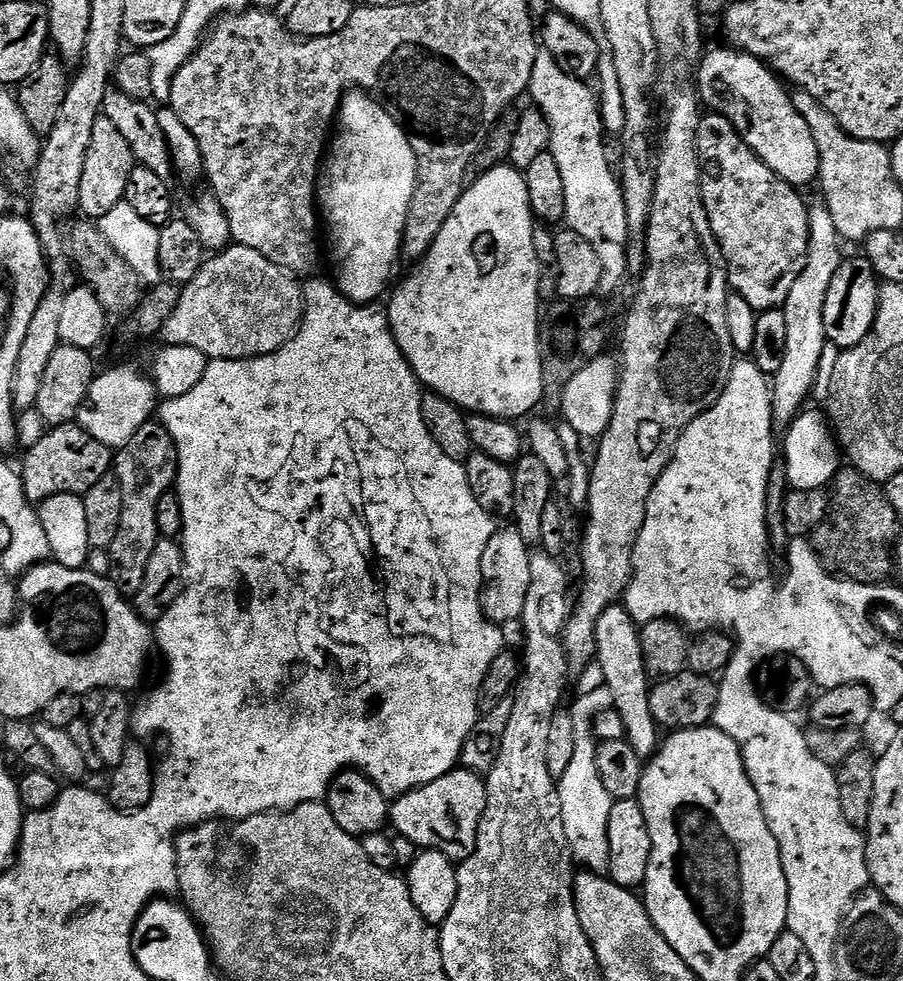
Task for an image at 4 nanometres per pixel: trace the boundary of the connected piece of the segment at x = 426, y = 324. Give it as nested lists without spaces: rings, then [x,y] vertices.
[[[501,166],[490,170],[485,176],[479,176],[477,180],[471,181],[465,187],[450,214],[450,218],[446,218],[442,230],[438,230],[438,238],[434,238],[434,246],[430,246],[430,250],[423,260],[413,267],[416,269],[400,285],[397,283],[387,297],[387,300],[389,299],[388,308],[386,307],[388,328],[392,331],[396,345],[400,347],[417,380],[427,391],[436,392],[442,398],[454,402],[465,413],[493,416],[499,420],[516,422],[519,421],[519,416],[531,417],[536,412],[535,408],[541,407],[544,399],[546,360],[545,357],[544,360],[540,357],[540,306],[542,306],[542,299],[539,294],[539,278],[542,268],[538,264],[537,255],[534,254],[534,232],[530,194],[524,181],[523,171],[511,166]]]

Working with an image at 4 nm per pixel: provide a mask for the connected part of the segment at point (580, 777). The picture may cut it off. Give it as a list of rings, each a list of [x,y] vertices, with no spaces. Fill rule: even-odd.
[[[605,686],[592,688],[584,692],[570,705],[574,734],[574,758],[570,758],[570,766],[566,766],[566,774],[558,782],[560,809],[562,810],[562,826],[566,830],[566,842],[569,853],[581,869],[607,873],[610,862],[610,846],[608,827],[610,826],[610,810],[613,799],[606,794],[606,786],[602,786],[602,778],[598,774],[596,746],[598,740],[593,735],[593,717],[613,707],[610,690]]]

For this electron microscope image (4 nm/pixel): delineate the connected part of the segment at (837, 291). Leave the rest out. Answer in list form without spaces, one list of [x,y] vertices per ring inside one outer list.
[[[863,258],[857,260],[841,259],[838,274],[830,282],[830,290],[826,290],[826,304],[822,306],[822,322],[824,323],[824,339],[843,350],[858,346],[866,334],[874,326],[874,318],[880,301],[881,281],[870,262]]]

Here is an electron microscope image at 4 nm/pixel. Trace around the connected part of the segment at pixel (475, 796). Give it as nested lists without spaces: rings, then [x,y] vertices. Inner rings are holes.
[[[460,766],[426,786],[410,790],[405,796],[395,797],[390,804],[390,824],[417,849],[441,852],[453,862],[463,862],[476,849],[480,819],[486,810],[487,797],[485,777]]]

